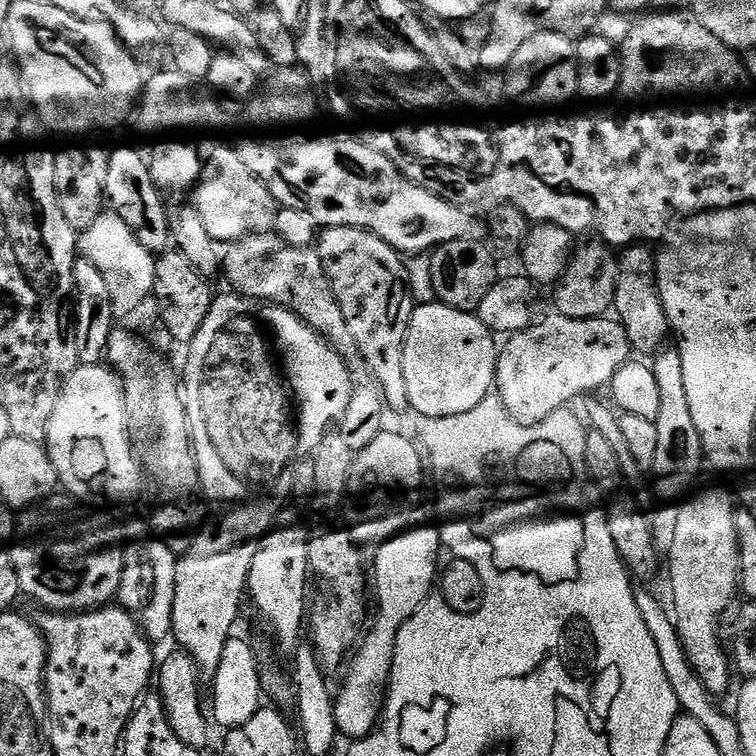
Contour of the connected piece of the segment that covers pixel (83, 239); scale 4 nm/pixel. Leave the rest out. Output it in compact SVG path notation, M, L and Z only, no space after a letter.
M111 210L100 213L89 228L83 229L78 236L78 252L83 259L94 262L98 266L102 278L106 278L106 287L110 289L110 302L117 318L128 316L136 312L147 300L150 300L154 290L154 270L157 257L118 218L118 214Z

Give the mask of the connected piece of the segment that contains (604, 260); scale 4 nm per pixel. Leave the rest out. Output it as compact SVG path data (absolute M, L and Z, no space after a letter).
M599 238L589 239L589 244L584 244L573 251L568 267L554 285L556 291L555 311L566 318L578 318L579 320L599 320L607 317L613 311L616 302L616 283L618 282L618 270L620 262L617 253L609 248L603 240Z

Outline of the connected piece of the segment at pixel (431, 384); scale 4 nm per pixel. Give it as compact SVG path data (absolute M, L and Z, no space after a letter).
M439 302L413 307L402 354L411 411L417 417L450 418L474 410L496 382L496 340L479 315Z

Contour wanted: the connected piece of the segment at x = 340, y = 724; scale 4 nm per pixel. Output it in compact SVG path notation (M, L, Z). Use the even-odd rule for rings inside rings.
M413 527L390 540L380 550L382 552L376 562L374 592L376 588L380 613L376 616L372 633L363 637L362 645L351 657L343 673L344 685L341 686L340 692L338 688L338 695L335 697L337 733L341 737L349 736L349 741L352 742L359 742L364 737L371 736L379 725L392 674L396 635L428 603L438 584L436 563L440 560L440 552L442 553L440 533L435 527L418 527Z

